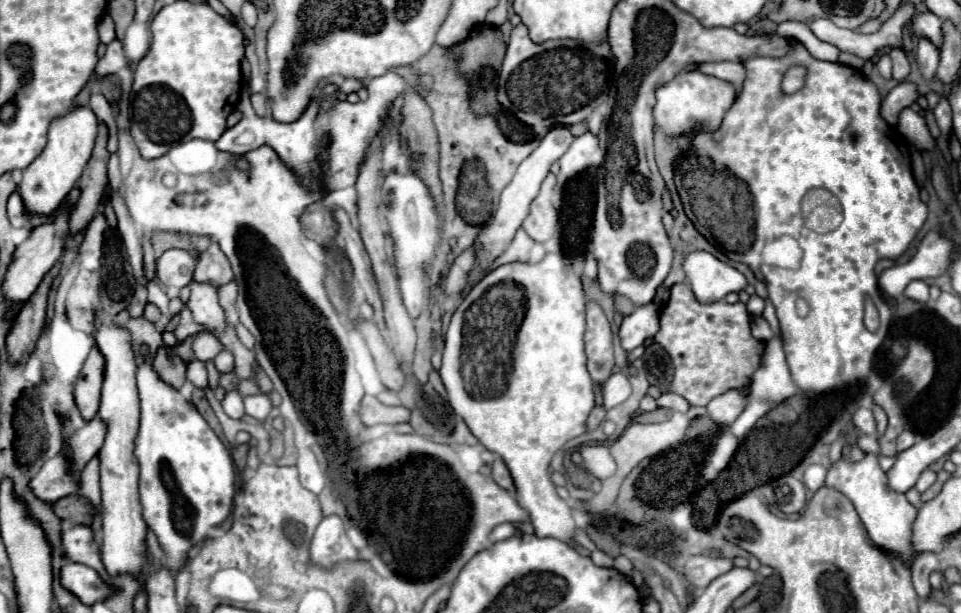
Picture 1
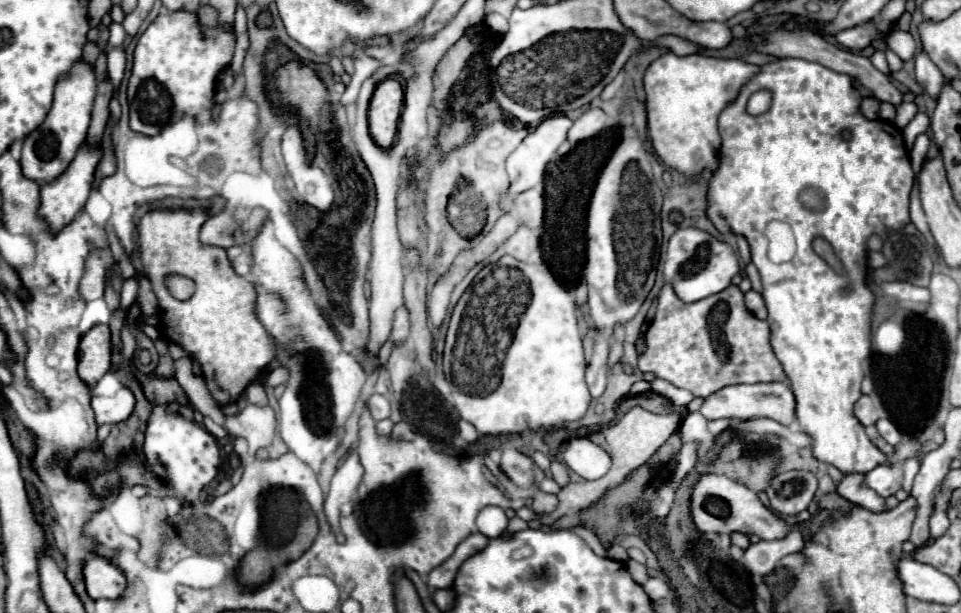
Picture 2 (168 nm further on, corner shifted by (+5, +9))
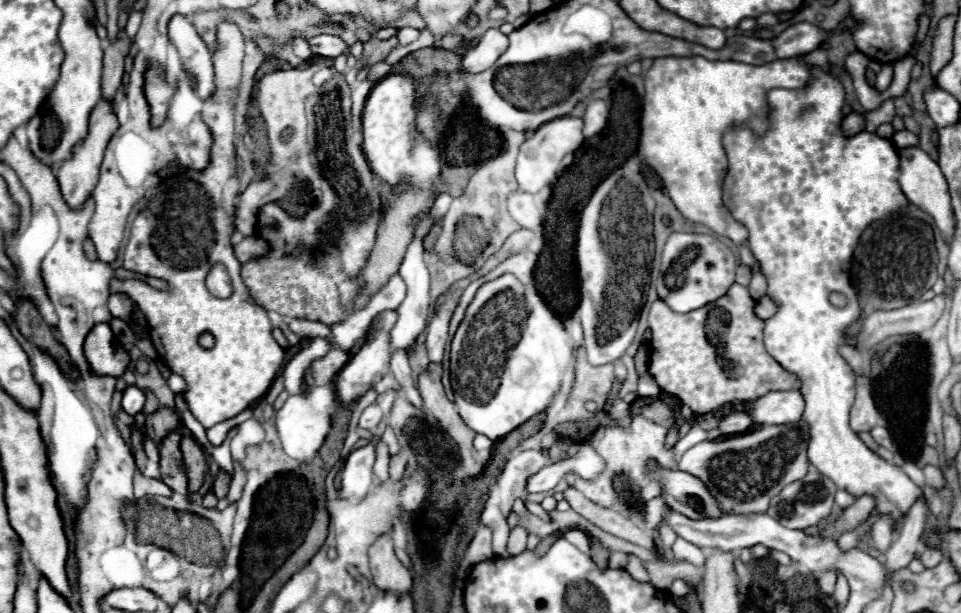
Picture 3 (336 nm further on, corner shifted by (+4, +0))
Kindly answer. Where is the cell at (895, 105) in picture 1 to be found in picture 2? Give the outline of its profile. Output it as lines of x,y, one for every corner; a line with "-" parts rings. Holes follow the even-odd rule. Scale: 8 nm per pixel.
866,97
860,105
862,115
866,115
868,119
878,119
878,111
880,111
880,101
876,97

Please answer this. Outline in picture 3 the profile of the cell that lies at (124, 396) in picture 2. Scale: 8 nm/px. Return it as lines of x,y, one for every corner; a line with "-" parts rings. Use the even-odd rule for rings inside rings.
127,386
121,404
123,404
123,408
125,408
125,412
129,416
135,416
135,414
141,412
141,408
145,404
145,392
141,388
137,388
137,386

